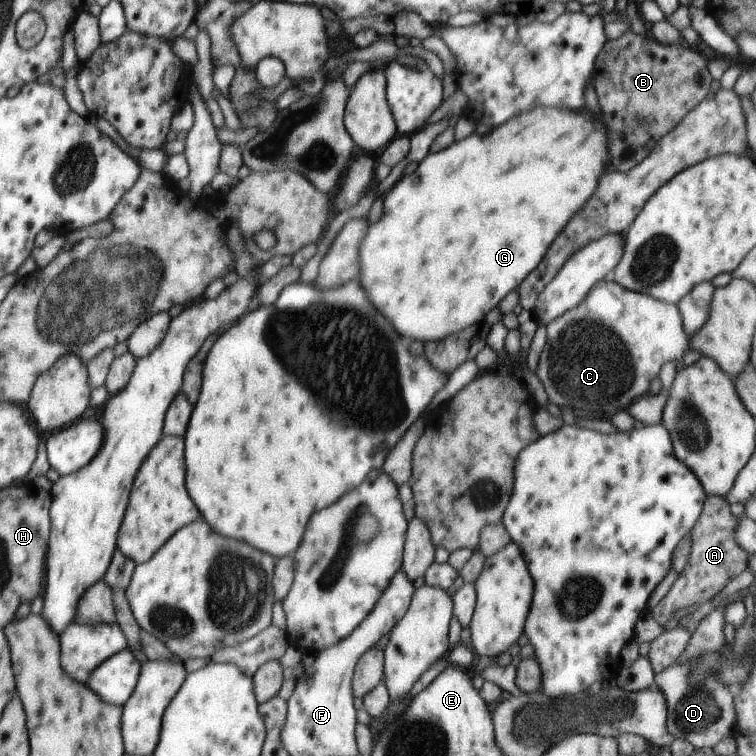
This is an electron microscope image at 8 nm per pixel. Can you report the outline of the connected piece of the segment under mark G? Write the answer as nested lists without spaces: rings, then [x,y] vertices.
[[[536,107],[532,112],[514,115],[512,120],[504,122],[500,128],[494,128],[490,134],[480,136],[473,132],[468,137],[454,141],[440,152],[429,152],[412,174],[403,175],[399,181],[383,196],[383,215],[376,224],[369,224],[368,232],[359,248],[359,265],[362,271],[362,286],[370,296],[370,302],[392,322],[398,334],[422,342],[442,342],[443,338],[472,326],[485,318],[492,308],[519,284],[540,264],[548,247],[554,244],[562,232],[566,231],[569,220],[587,203],[597,189],[599,178],[606,172],[611,162],[608,150],[607,126],[603,117],[598,120],[591,112],[572,112],[566,107]]]

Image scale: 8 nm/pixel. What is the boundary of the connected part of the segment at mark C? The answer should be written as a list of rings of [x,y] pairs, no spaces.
[[[603,279],[590,289],[578,306],[547,324],[546,330],[547,341],[535,374],[544,385],[549,402],[557,404],[562,410],[564,406],[578,410],[592,406],[592,412],[600,412],[604,408],[608,420],[616,412],[626,411],[636,399],[648,394],[650,382],[658,376],[660,368],[684,354],[688,338],[676,304],[624,288],[616,281],[606,282]]]

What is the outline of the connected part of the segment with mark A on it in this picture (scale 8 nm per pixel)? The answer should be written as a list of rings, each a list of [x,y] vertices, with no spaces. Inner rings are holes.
[[[708,495],[704,510],[691,530],[691,547],[687,565],[679,572],[675,583],[650,614],[660,625],[672,624],[671,615],[680,608],[696,602],[702,604],[718,596],[728,583],[744,572],[749,564],[749,554],[737,543],[736,529],[739,518],[732,515],[729,500],[722,495]]]

